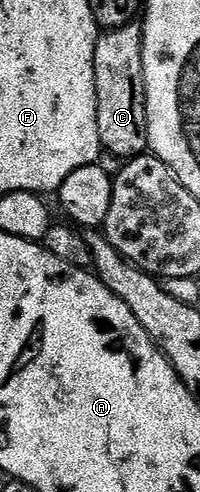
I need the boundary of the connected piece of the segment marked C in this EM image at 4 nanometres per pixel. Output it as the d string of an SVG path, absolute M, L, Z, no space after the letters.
M139 24L109 29L97 36L94 83L101 150L119 159L141 156L148 149L148 100L144 94L144 30Z

